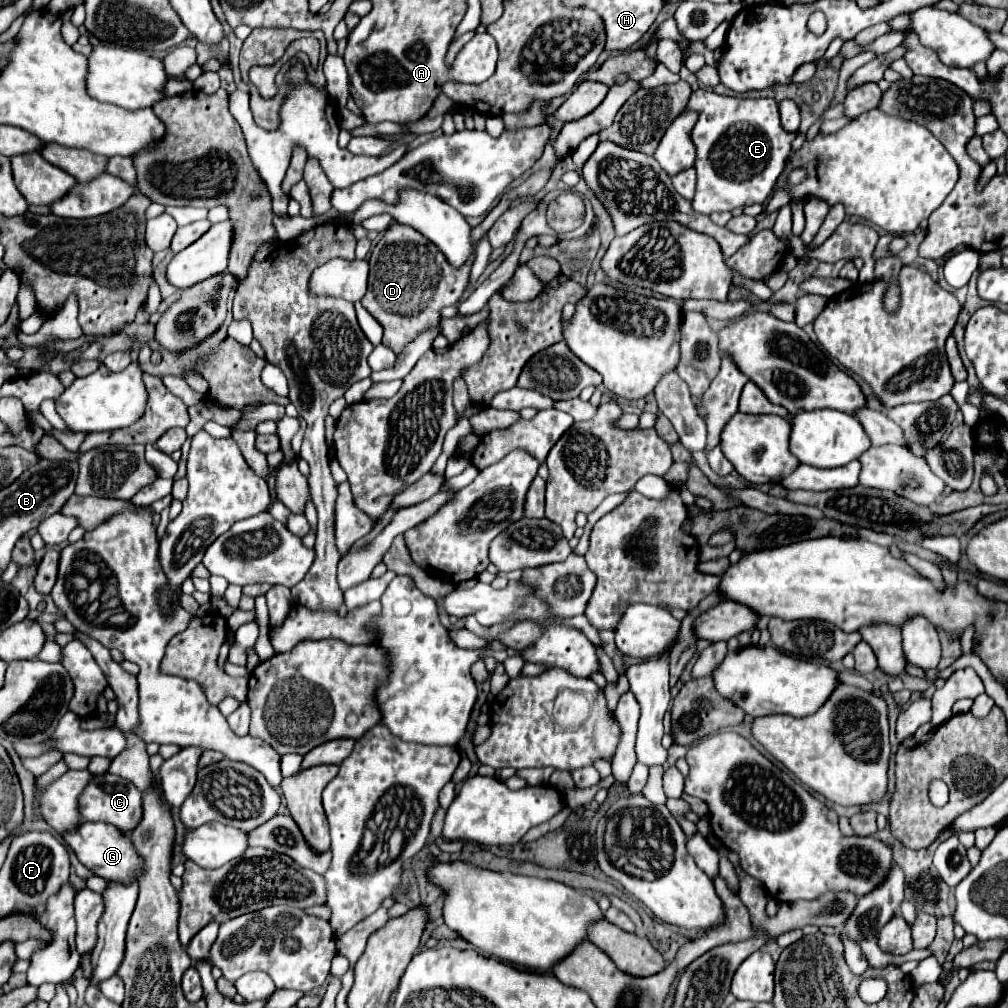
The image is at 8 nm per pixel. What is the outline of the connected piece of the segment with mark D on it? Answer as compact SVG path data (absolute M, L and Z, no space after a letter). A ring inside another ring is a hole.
M393 226L385 232L385 236L377 242L369 258L369 286L367 294L363 296L361 304L371 312L371 316L383 326L383 344L389 346L395 354L401 354L403 348L413 342L421 330L433 328L441 322L441 310L445 306L455 306L469 284L469 266L459 270L451 268L449 262L443 258L443 252L431 244L423 234L409 226Z

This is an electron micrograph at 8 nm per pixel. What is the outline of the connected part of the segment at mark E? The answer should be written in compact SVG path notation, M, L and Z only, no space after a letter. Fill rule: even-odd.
M697 90L685 110L697 112L699 120L691 130L697 148L697 192L693 210L711 214L721 210L763 204L777 184L795 140L795 132L785 132L779 118L779 106L773 98L737 98L721 96L711 90Z

